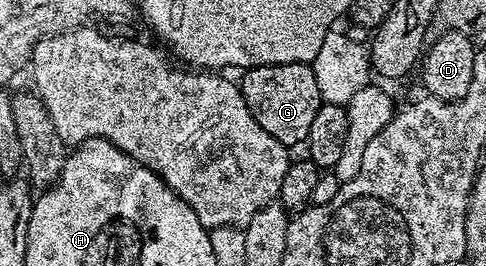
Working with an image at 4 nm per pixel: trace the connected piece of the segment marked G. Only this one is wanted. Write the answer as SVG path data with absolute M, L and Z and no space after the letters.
M273 63L267 67L251 67L243 75L246 76L240 79L242 96L260 129L276 137L287 149L294 149L297 143L298 146L305 144L312 120L323 105L311 64Z

